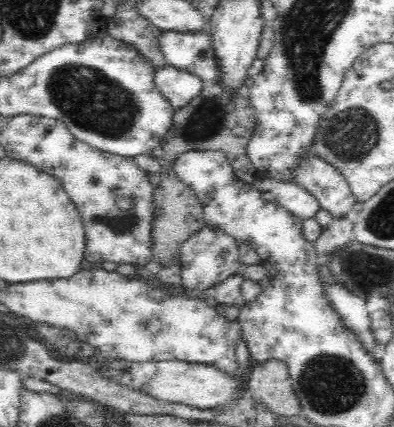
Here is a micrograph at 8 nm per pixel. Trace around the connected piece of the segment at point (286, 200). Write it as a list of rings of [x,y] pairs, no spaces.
[[[265,177],[255,179],[253,185],[262,193],[272,192],[275,195],[274,203],[284,206],[297,218],[314,219],[315,214],[319,212],[318,200],[295,183],[280,181],[275,177]]]

